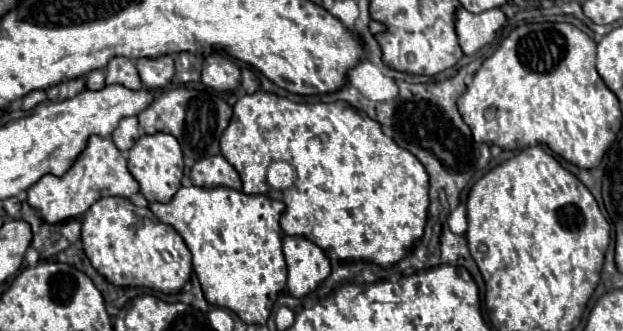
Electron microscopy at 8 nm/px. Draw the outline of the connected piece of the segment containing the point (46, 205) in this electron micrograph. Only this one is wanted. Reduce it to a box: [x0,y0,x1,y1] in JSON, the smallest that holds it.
[26,136,140,224]

